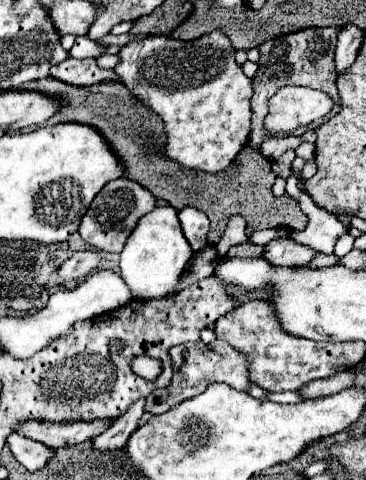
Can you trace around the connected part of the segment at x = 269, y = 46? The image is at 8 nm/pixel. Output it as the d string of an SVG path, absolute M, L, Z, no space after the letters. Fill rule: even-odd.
M339 27L303 29L303 31L297 31L297 33L291 33L291 35L269 39L259 47L261 59L259 59L259 71L253 77L253 99L251 99L253 125L251 125L249 143L251 143L253 149L259 149L261 141L265 137L269 137L269 133L263 129L267 105L269 105L271 95L275 95L275 91L279 91L285 85L303 85L303 87L319 89L319 91L325 91L327 95L331 95L335 105L331 113L326 116L326 122L327 119L339 112L341 107L339 93L337 93L337 87L335 87L335 63L333 63L337 33L339 33Z

